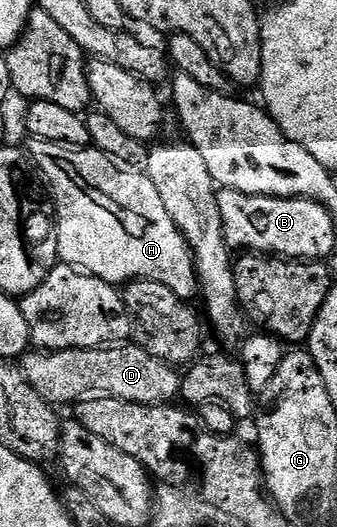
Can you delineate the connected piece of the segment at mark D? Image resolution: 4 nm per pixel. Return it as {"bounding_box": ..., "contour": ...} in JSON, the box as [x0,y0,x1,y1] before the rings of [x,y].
{"bounding_box":[20,343,182,407],"contour":[[[134,343],[101,349],[31,351],[21,358],[20,368],[36,395],[55,407],[70,407],[91,395],[115,397],[133,405],[168,405],[182,391],[179,370]]]}

